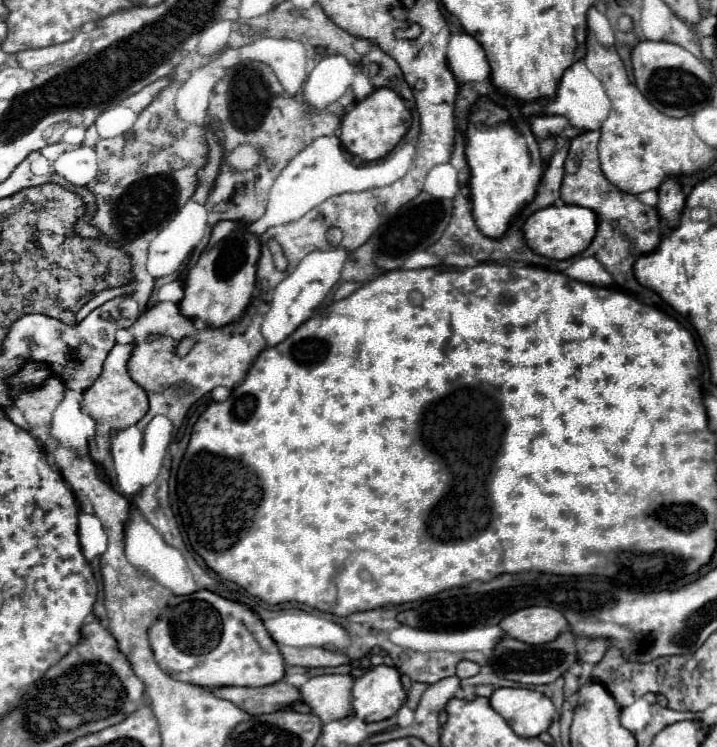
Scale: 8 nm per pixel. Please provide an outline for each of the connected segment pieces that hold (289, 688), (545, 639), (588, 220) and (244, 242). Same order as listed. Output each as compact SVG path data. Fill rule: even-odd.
M278 681L264 687L218 687L212 691L216 691L216 695L222 699L232 701L250 715L292 709L292 703L302 701L300 691L286 681Z
M526 607L500 621L506 635L528 645L542 645L554 641L568 629L566 617L552 607Z
M550 205L534 211L530 217L524 219L522 237L524 243L538 255L544 255L548 259L570 259L582 253L592 243L596 227L598 221L592 209L584 209L578 205Z
M220 221L212 229L208 247L184 279L184 297L178 303L180 313L184 313L184 317L192 321L200 319L208 327L224 327L242 317L254 291L256 261L260 257L258 237L246 229L246 223L234 221Z

